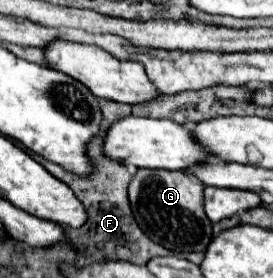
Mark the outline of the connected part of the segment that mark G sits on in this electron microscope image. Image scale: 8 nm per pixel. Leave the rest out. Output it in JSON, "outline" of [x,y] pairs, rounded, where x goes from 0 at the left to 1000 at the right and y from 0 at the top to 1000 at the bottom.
{"outline":[[[513,604],[476,655],[476,741],[505,813],[571,878],[637,906],[747,906],[777,863],[777,799],[747,763],[747,669],[689,626]]]}

